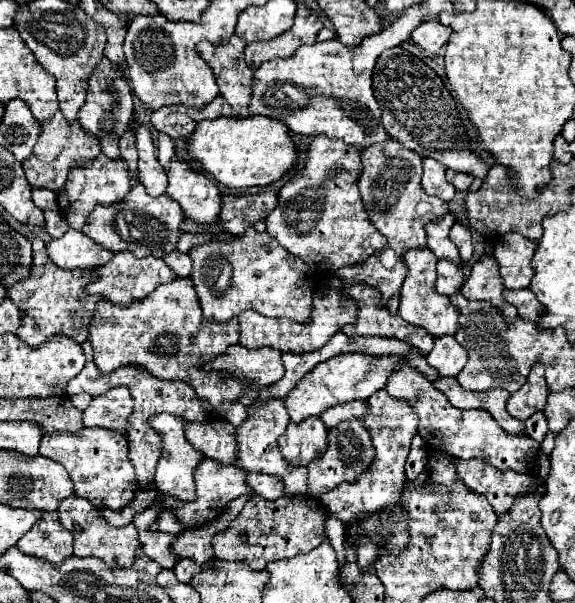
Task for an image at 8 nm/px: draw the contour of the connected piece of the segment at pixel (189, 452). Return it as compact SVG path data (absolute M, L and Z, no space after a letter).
M155 414L149 424L159 432L159 436L163 438L163 444L165 444L165 452L161 454L159 458L159 464L157 464L157 474L155 474L155 486L159 492L167 494L167 496L173 496L175 500L183 500L183 502L191 502L197 498L197 492L195 492L195 484L193 484L193 472L195 468L199 466L199 462L205 458L203 452L195 450L187 438L185 438L185 420L181 416L173 416L173 414Z

